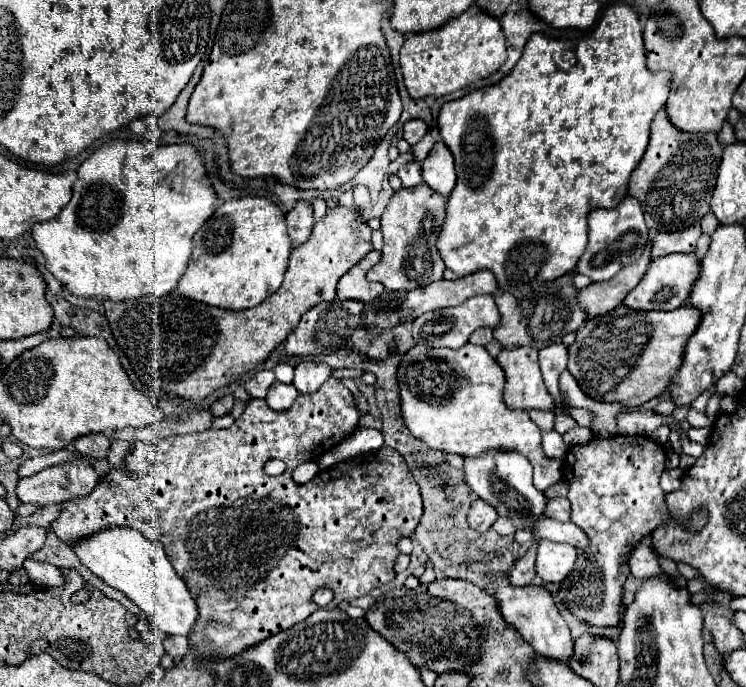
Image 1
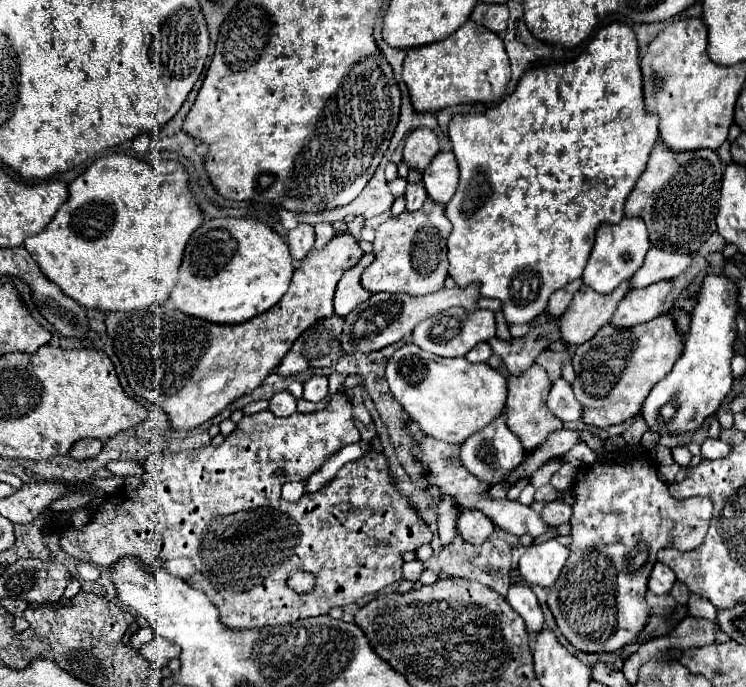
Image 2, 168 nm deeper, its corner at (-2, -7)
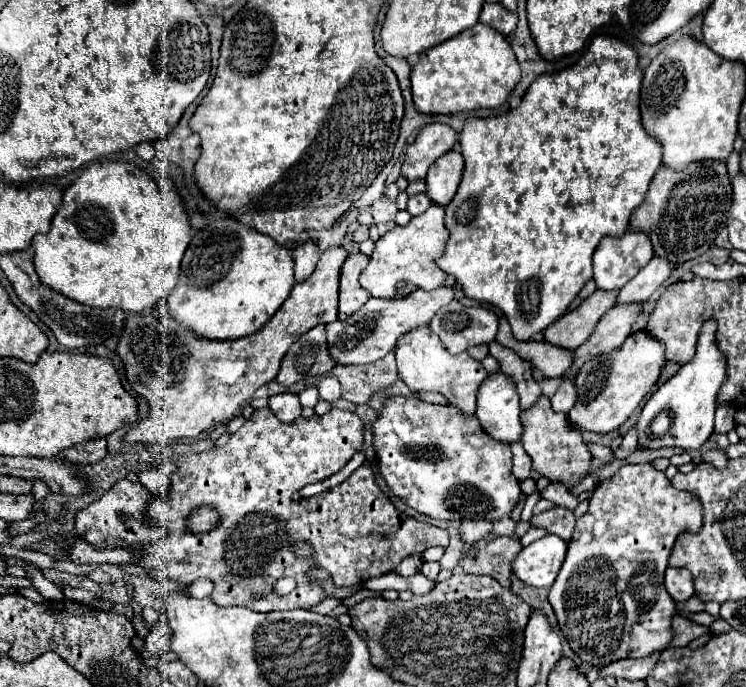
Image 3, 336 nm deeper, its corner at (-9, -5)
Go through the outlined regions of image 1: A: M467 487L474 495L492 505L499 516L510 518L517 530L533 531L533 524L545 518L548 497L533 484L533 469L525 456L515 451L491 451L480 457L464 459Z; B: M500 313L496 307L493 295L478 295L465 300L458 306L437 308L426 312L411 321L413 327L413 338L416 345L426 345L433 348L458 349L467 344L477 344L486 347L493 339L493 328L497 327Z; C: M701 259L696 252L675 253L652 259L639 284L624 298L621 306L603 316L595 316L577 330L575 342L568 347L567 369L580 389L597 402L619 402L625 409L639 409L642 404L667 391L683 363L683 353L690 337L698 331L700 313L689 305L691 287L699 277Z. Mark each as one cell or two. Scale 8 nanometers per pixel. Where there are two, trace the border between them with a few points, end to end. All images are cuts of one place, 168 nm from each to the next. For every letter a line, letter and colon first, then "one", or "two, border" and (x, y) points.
A: one
B: two, border (492, 329), (488, 326), (478, 327), (469, 336), (469, 341)
C: two, border (623, 304), (634, 309), (643, 310), (670, 310), (688, 305)

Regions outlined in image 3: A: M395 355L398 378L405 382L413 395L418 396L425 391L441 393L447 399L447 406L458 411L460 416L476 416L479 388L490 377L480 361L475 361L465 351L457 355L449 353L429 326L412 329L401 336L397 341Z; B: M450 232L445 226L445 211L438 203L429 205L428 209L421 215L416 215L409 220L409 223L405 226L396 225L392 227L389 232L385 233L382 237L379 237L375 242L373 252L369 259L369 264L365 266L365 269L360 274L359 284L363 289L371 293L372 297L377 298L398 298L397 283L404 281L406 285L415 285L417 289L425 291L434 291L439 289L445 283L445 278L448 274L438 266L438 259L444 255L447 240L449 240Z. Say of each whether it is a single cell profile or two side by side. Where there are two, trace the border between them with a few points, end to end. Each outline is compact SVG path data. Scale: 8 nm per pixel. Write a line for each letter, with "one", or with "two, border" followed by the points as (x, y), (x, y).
A: one
B: one

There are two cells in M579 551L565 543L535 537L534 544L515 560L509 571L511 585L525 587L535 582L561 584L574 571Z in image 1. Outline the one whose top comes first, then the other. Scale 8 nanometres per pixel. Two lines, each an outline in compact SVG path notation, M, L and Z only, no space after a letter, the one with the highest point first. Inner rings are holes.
M535 537L534 544L528 548L522 557L515 560L513 568L509 571L511 585L515 585L515 587L525 587L538 582L535 570L538 546L539 538Z
M539 539L535 562L536 575L540 584L561 584L574 571L579 551L565 543Z

